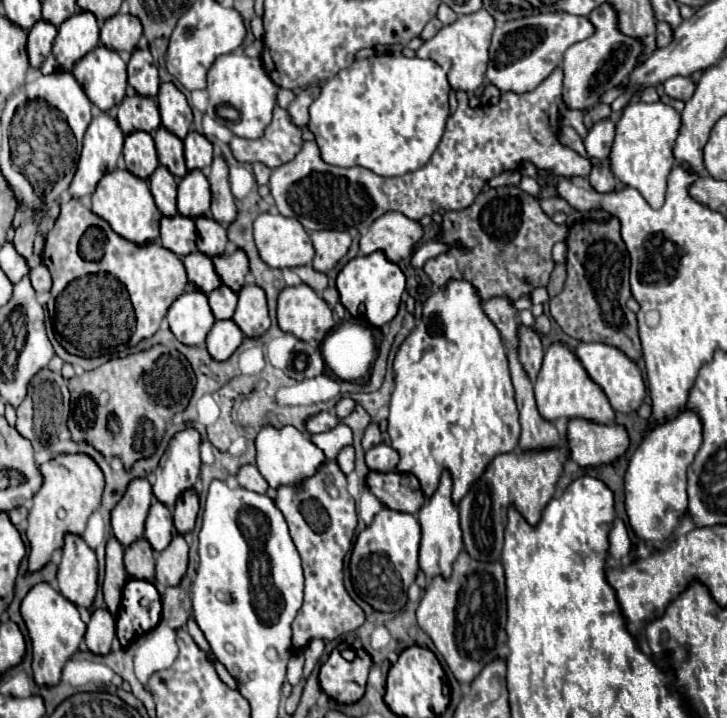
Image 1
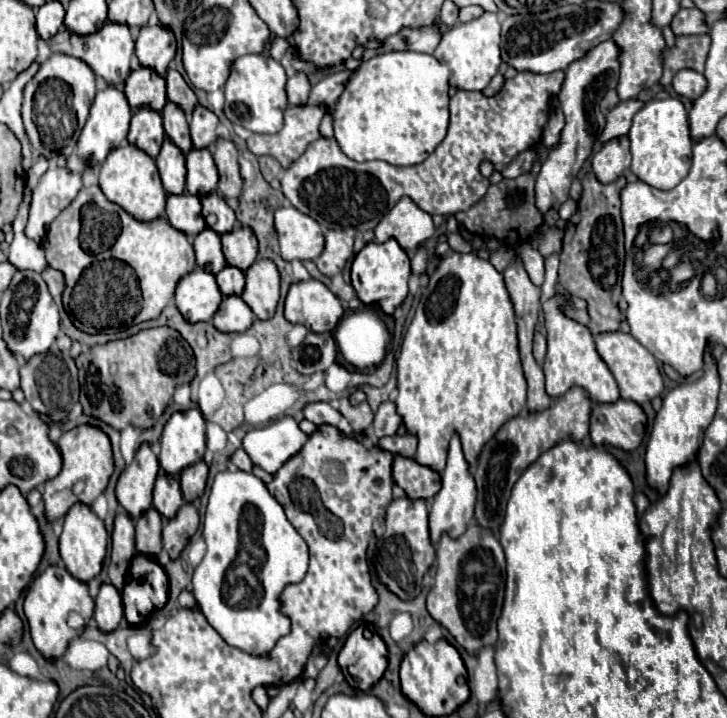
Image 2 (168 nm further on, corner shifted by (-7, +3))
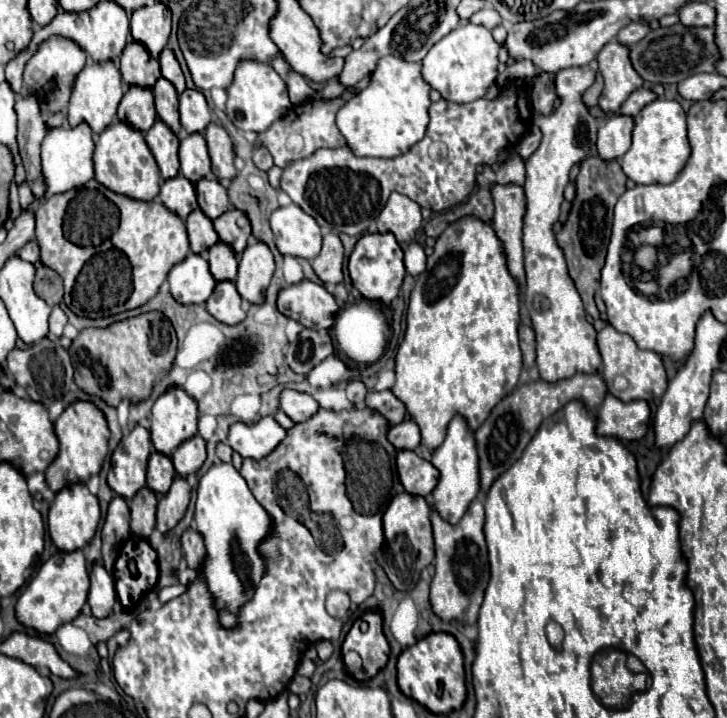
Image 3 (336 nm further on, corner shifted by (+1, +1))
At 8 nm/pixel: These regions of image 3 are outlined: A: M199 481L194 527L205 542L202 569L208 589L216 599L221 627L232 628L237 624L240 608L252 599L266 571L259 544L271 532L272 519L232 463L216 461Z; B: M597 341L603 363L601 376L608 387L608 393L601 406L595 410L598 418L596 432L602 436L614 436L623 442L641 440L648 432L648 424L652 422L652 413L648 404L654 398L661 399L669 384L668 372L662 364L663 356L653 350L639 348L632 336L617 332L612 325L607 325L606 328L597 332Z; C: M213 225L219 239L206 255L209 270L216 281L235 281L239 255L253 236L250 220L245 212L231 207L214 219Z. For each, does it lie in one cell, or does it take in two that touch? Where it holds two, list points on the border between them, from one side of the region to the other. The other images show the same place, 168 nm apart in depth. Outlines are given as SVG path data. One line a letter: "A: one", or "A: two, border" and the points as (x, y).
A: one
B: two, border (608, 393), (612, 393), (623, 401), (634, 399), (646, 399), (649, 401)
C: two, border (218, 239), (224, 241), (238, 255)

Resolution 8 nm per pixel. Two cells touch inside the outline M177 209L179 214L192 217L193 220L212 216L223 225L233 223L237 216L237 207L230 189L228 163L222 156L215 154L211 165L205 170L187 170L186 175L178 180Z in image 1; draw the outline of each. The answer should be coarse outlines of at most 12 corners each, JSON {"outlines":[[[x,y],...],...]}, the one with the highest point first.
{"outlines":[[[215,154],[204,172],[210,183],[210,216],[233,223],[237,207],[228,163]],[[202,169],[178,180],[177,209],[210,216],[210,183]]]}

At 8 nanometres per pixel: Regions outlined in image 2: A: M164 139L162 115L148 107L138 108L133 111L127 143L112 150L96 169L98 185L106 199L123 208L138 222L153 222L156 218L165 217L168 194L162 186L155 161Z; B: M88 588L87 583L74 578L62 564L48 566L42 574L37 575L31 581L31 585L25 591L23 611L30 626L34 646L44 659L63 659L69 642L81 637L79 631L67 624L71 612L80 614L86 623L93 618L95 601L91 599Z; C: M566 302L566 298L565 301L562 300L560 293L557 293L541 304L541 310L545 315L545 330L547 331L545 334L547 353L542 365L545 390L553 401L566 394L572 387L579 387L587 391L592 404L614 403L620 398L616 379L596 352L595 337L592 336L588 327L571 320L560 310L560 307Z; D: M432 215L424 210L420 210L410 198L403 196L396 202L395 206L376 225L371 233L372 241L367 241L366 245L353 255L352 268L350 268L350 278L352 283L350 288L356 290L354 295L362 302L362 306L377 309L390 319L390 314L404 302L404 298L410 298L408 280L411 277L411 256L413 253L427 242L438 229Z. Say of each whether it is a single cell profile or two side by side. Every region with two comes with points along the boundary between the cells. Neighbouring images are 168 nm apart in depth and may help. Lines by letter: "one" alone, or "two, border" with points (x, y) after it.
A: two, border (127, 143), (135, 145), (154, 159)
B: one
C: one
D: two, border (371, 241), (383, 242), (393, 237), (408, 253)

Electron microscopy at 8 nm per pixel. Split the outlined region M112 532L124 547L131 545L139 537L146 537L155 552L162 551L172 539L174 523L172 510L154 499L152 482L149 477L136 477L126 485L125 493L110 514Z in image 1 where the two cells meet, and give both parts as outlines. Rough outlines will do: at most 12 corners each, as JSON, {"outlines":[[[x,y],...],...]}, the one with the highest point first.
{"outlines":[[[136,477],[111,510],[112,532],[124,547],[144,536],[154,495]],[[153,500],[144,537],[155,552],[172,539],[172,510]]]}

